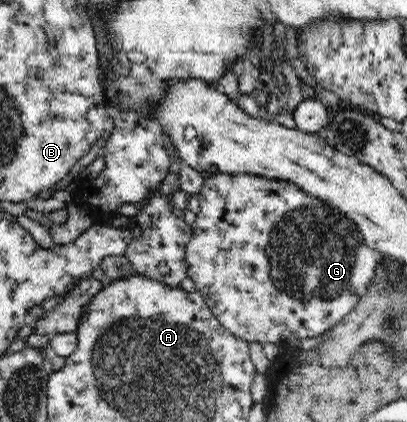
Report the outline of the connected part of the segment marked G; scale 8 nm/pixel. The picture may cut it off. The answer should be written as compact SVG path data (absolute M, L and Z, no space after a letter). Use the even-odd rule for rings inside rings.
M219 173L204 180L203 189L199 192L199 204L197 220L192 230L193 236L185 250L188 278L193 280L196 291L203 296L205 304L224 328L248 343L294 344L299 339L313 338L322 334L335 323L341 322L357 306L358 300L361 300L373 283L377 260L381 260L382 255L366 245L361 231L353 220L338 209L332 208L324 200L301 191L289 180L267 180L249 174Z

